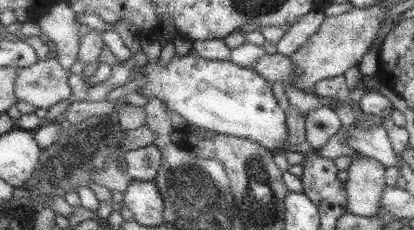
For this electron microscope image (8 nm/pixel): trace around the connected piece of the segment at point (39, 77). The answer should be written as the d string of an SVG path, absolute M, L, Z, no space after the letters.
M54 51L50 59L20 69L16 97L35 108L48 110L52 105L70 98L70 74L58 63L57 51Z

